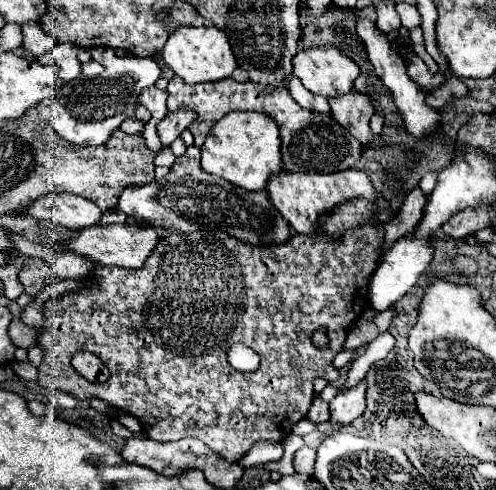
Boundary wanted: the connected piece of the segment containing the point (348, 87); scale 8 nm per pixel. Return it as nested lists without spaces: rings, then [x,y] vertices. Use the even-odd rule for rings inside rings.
[[[338,45],[302,49],[296,53],[292,67],[308,91],[324,97],[352,91],[352,83],[360,73],[354,57],[344,53]]]

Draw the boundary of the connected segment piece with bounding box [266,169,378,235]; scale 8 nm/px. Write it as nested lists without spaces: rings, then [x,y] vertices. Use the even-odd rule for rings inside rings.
[[[282,169],[280,173],[274,173],[272,179],[268,179],[266,185],[268,191],[268,199],[272,201],[272,205],[276,207],[276,211],[290,223],[290,227],[296,233],[302,235],[312,235],[316,233],[316,225],[318,225],[318,217],[326,211],[330,211],[332,207],[340,205],[342,201],[354,199],[354,197],[366,197],[370,201],[374,201],[378,195],[368,179],[368,175],[360,169],[346,169],[346,171],[336,171],[336,173],[308,173],[308,171],[286,171]]]

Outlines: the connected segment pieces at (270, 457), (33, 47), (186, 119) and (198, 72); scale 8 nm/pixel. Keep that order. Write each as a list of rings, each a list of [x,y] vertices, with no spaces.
[[[260,441],[256,443],[240,461],[242,467],[252,467],[252,465],[264,465],[264,463],[274,463],[280,461],[284,455],[282,443],[270,443],[270,441]]]
[[[22,25],[22,33],[24,33],[24,43],[22,45],[32,55],[48,53],[56,45],[56,39],[50,37],[48,33],[44,33],[42,25]]]
[[[186,105],[180,109],[168,111],[166,119],[162,119],[158,125],[158,135],[160,135],[162,145],[170,145],[176,137],[180,137],[180,133],[188,129],[188,125],[196,121],[196,117],[198,117],[196,109],[186,107]]]
[[[182,25],[172,33],[162,49],[164,63],[184,81],[188,83],[206,83],[206,81],[222,81],[232,75],[236,69],[236,59],[232,53],[232,47],[228,43],[228,37],[218,27],[186,27]]]

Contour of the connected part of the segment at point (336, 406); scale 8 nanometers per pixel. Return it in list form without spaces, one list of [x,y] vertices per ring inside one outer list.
[[[364,381],[350,391],[338,393],[330,401],[330,421],[340,423],[340,425],[350,425],[366,409],[364,395],[366,395],[366,383]]]

